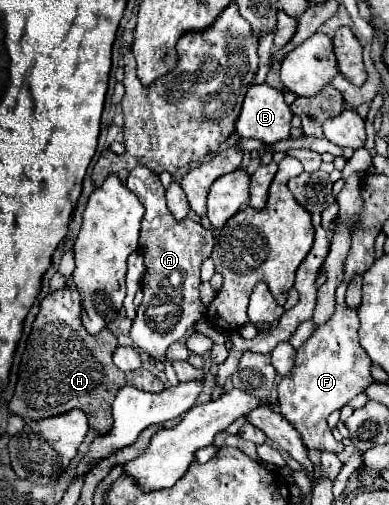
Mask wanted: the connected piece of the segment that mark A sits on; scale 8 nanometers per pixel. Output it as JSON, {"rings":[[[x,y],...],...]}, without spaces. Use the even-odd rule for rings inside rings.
{"rings":[[[136,167],[128,181],[128,189],[138,197],[138,201],[144,205],[146,213],[142,219],[140,229],[140,253],[144,255],[146,275],[142,277],[142,291],[144,301],[136,309],[136,319],[132,323],[130,339],[134,347],[140,347],[150,357],[164,363],[164,373],[174,387],[178,383],[176,373],[172,369],[172,363],[166,357],[166,349],[182,339],[198,319],[202,319],[202,305],[200,305],[200,267],[202,261],[210,257],[214,249],[212,231],[204,229],[200,223],[192,219],[176,221],[172,213],[166,207],[164,187],[160,183],[160,177],[152,173],[146,167]]]}

